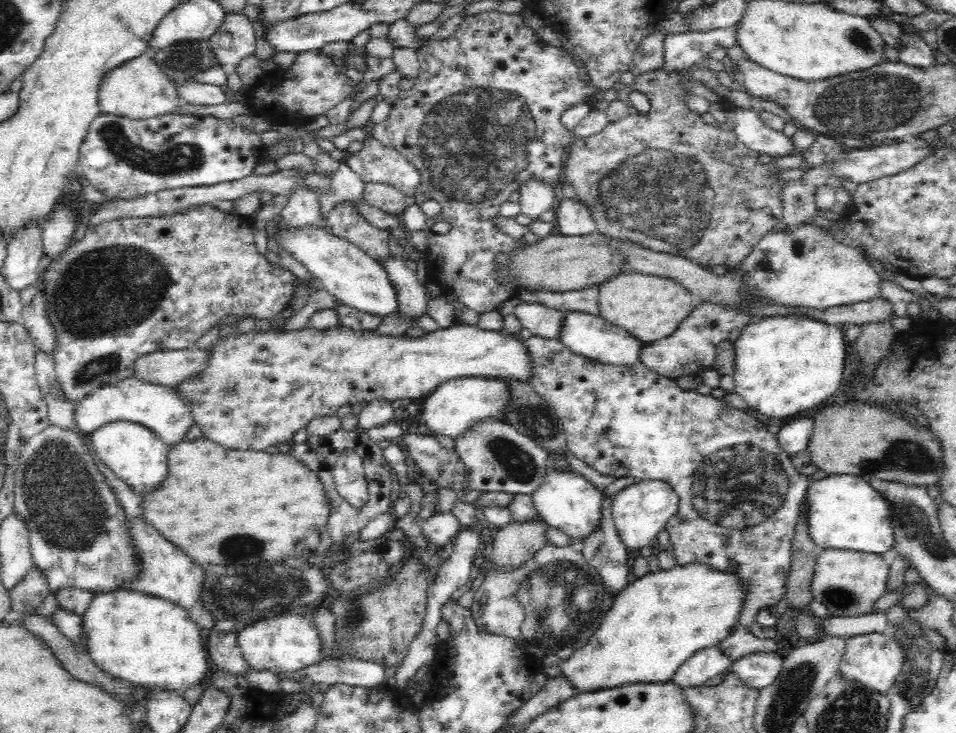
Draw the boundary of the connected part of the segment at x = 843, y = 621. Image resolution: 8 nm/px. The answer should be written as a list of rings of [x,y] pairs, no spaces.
[[[876,611],[862,616],[829,616],[821,620],[821,629],[825,636],[851,637],[857,634],[866,634],[872,631],[884,633],[886,628],[885,611]]]

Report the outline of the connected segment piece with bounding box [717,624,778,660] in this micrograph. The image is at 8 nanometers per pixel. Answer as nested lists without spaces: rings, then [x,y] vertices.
[[[741,624],[734,628],[734,632],[726,640],[718,642],[717,646],[734,660],[740,660],[748,654],[760,654],[760,652],[777,654],[776,652],[778,652],[778,642],[776,640],[758,638]]]

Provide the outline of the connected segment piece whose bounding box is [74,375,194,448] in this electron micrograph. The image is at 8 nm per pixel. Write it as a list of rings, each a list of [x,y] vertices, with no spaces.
[[[136,375],[120,379],[114,385],[102,386],[86,395],[76,404],[74,419],[80,429],[86,433],[96,432],[110,422],[133,422],[157,434],[169,448],[180,444],[182,440],[187,440],[186,434],[190,426],[194,424],[192,403],[186,397],[182,397],[178,386],[162,386],[136,377]]]

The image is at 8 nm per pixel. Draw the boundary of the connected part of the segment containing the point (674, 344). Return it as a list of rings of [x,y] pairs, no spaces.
[[[702,302],[702,304],[696,305],[692,314],[686,318],[676,333],[662,341],[646,344],[642,348],[642,363],[648,366],[650,370],[654,370],[669,379],[684,375],[694,376],[702,369],[714,369],[717,344],[726,340],[732,330],[742,329],[750,322],[747,314],[738,314],[735,310]]]

